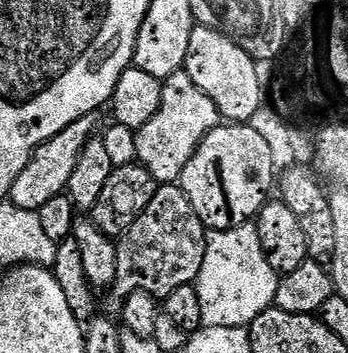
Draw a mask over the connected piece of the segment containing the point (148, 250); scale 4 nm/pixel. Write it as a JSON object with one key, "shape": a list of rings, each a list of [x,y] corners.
{"shape":[[[162,184],[155,198],[147,202],[147,210],[120,237],[117,244],[117,273],[115,282],[104,293],[109,314],[120,313],[127,298],[137,291],[149,292],[156,298],[179,290],[179,286],[193,284],[205,257],[205,223],[195,214],[187,194],[177,184]]]}

